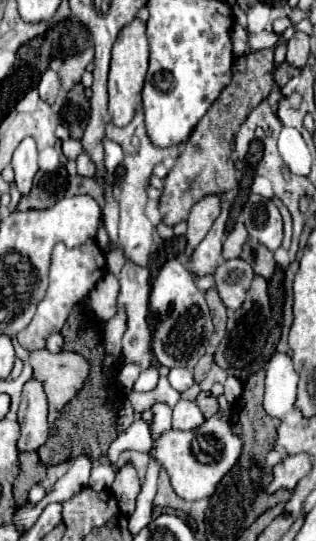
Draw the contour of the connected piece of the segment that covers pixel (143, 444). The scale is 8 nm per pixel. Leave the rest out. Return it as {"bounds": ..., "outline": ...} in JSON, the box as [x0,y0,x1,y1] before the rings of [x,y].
{"bounds":[107,414,151,468],"outline":[[[137,414],[135,416],[135,422],[131,424],[131,428],[127,428],[127,432],[121,432],[117,436],[117,440],[109,446],[109,454],[107,458],[111,460],[111,468],[115,468],[115,462],[117,462],[117,456],[123,452],[123,450],[139,450],[139,452],[149,452],[151,450],[151,436],[149,436],[149,428],[147,424],[143,422],[143,418]]]}

